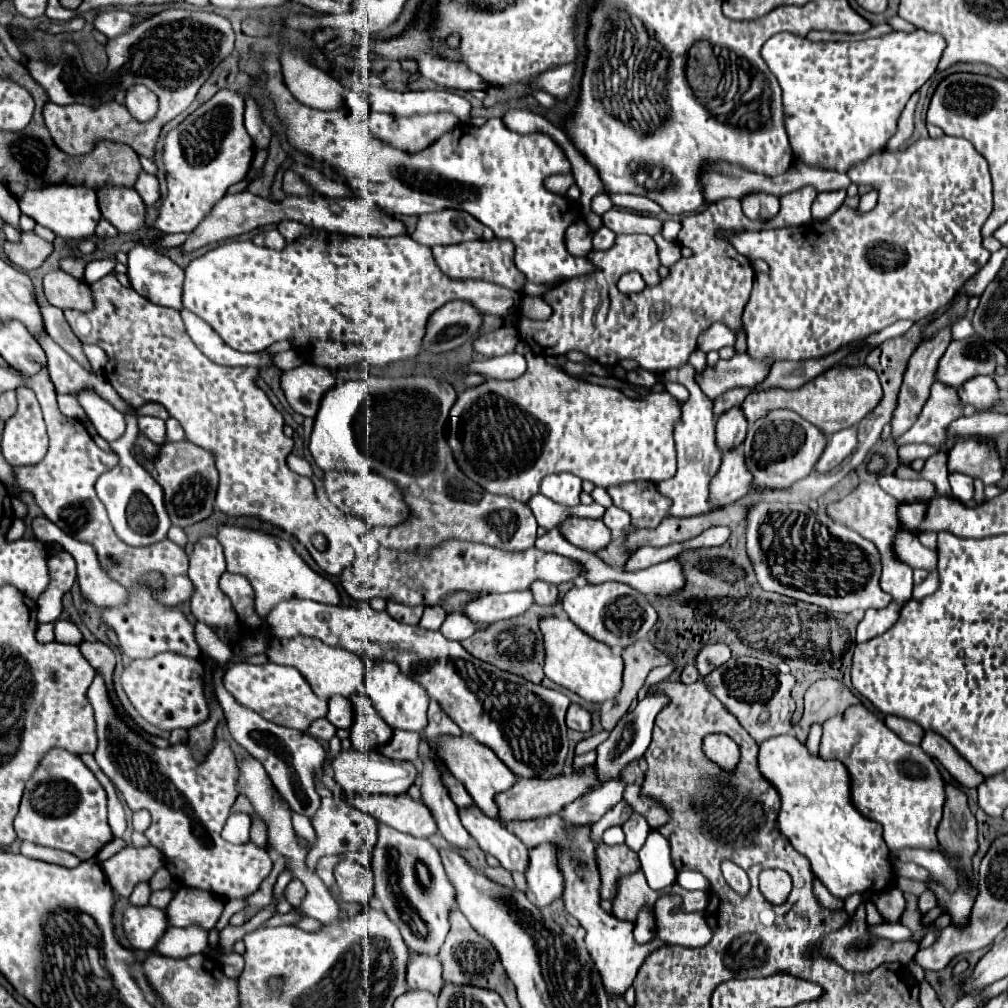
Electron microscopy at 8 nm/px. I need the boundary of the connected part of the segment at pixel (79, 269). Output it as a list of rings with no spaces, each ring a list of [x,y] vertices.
[[[65,258],[61,260],[61,270],[65,270],[67,274],[81,278],[83,276],[83,268],[85,268],[85,260],[81,258]]]

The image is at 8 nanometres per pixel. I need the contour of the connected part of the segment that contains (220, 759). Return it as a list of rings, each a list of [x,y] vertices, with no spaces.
[[[101,672],[95,674],[91,688],[87,688],[87,700],[95,712],[99,738],[95,760],[133,812],[141,808],[151,812],[153,820],[145,830],[145,838],[165,854],[165,866],[173,882],[215,892],[221,898],[253,894],[269,876],[273,862],[267,850],[253,840],[247,844],[231,844],[221,838],[221,830],[237,798],[235,772],[239,770],[229,742],[215,738],[203,762],[195,760],[195,748],[189,742],[179,742],[169,748],[153,746],[117,714]]]

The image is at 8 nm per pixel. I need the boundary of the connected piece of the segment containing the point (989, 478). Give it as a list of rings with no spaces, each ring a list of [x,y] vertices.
[[[957,436],[955,446],[947,452],[949,474],[961,472],[971,478],[979,478],[983,484],[997,484],[1003,478],[1003,462],[997,450],[995,438]]]

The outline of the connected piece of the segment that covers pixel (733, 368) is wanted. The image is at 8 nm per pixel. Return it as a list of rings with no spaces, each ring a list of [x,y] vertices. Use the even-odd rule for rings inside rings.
[[[735,354],[731,360],[719,360],[713,370],[707,368],[703,374],[697,374],[697,382],[701,390],[715,400],[729,388],[755,386],[767,376],[767,372],[769,368],[765,368],[765,364],[751,360],[747,354]]]

